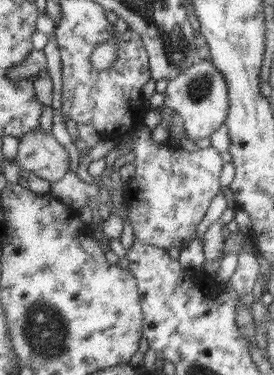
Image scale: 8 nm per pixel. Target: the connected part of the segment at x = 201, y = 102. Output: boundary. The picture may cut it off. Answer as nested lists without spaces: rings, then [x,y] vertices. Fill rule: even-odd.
[[[210,59],[200,60],[188,69],[184,69],[180,76],[168,81],[165,92],[166,99],[162,109],[172,109],[184,120],[184,131],[190,141],[210,138],[211,135],[226,123],[230,100],[228,100],[228,85],[224,76],[216,70]]]

